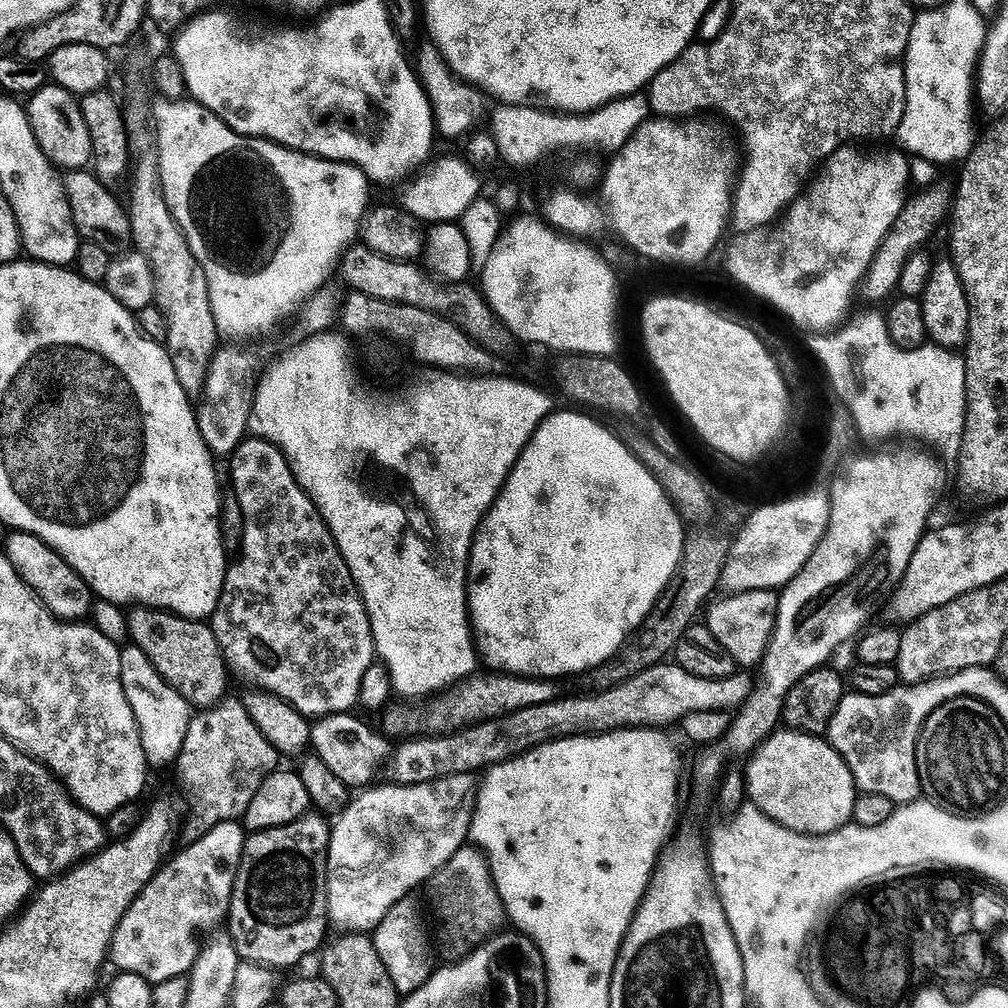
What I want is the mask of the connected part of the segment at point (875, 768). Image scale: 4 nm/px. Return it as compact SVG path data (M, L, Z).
M900 686L896 691L890 694L882 694L881 696L861 696L859 694L845 694L842 702L838 706L838 710L834 710L834 736L836 732L836 740L831 741L834 751L844 760L854 762L852 769L852 777L856 783L857 789L863 794L882 794L882 798L890 798L893 805L903 806L913 804L915 800L921 799L920 779L918 778L918 766L916 765L916 739L920 737L920 728L926 722L928 716L916 716L916 708L920 708L920 704L912 704L912 700L908 700L908 696L912 696L912 686Z

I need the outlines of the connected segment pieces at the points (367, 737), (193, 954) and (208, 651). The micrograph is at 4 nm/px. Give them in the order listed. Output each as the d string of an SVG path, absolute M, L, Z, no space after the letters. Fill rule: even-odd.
M338 713L321 717L313 723L311 749L328 766L336 778L349 789L369 787L382 764L389 759L392 746L387 740L351 713Z
M231 820L209 828L205 836L197 836L189 848L184 848L172 861L165 863L152 877L148 885L141 890L131 906L126 910L122 922L116 927L110 949L111 963L116 963L121 973L140 975L150 985L157 986L167 980L187 977L202 947L198 932L212 934L217 931L219 921L228 919L228 907L232 901L232 891L236 887L236 875L244 857L246 829L243 823Z
M143 606L133 607L127 617L131 643L140 648L150 662L154 662L154 670L158 670L164 681L178 690L193 709L212 708L229 695L230 669L211 623L187 620L184 616L174 616L159 608Z

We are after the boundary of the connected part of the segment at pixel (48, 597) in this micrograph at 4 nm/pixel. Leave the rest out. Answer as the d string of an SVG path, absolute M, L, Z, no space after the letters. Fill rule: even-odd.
M13 531L11 535L6 555L16 573L22 578L22 582L26 582L26 586L53 616L60 618L65 615L63 612L66 612L70 615L69 617L79 617L81 613L78 606L86 606L86 600L94 600L88 583L51 546L42 542L37 536L17 531ZM70 600L78 600L78 602L70 602Z

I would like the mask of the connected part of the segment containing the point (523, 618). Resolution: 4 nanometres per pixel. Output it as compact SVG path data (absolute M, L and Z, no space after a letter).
M553 411L548 419L543 420L540 424L540 429L538 429L532 436L532 439L529 440L527 446L524 448L523 454L516 459L516 465L512 467L512 473L508 475L507 482L504 483L504 487L501 488L499 496L496 497L495 502L492 503L492 507L489 508L487 516L481 520L476 539L472 542L472 552L468 556L468 614L474 633L474 644L478 649L479 655L482 657L483 663L485 660L485 662L492 667L490 669L500 674L516 677L532 677L534 680L560 680L561 678L567 678L566 676L576 676L579 672L581 672L581 674L587 674L591 672L593 668L611 660L611 658L624 647L629 637L636 632L647 616L651 614L660 595L663 594L663 591L666 590L666 586L672 581L672 576L675 574L676 568L680 565L680 559L684 553L684 542L686 539L686 531L684 532L684 527L686 527L685 521L682 519L676 505L673 504L670 497L668 497L668 493L665 492L664 487L652 477L651 470L636 457L635 451L633 451L631 447L627 448L610 429L603 428L598 421L591 420L588 416L583 416L583 414L588 415L583 411L572 411L576 412Z

